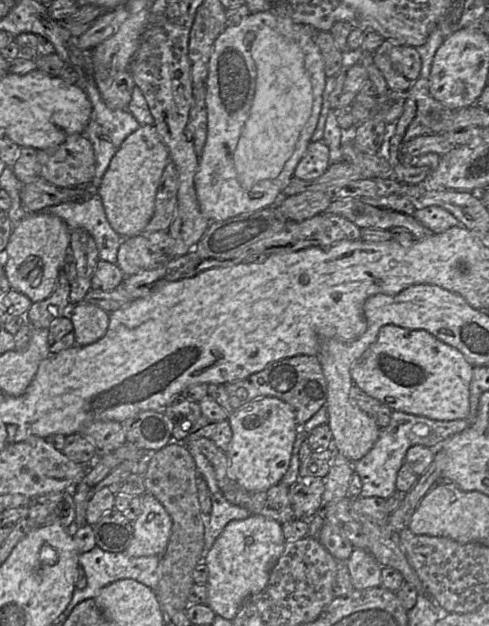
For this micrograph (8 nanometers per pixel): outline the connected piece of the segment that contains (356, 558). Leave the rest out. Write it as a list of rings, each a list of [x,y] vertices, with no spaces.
[[[354,548],[346,564],[355,589],[381,586],[382,566],[368,550]]]

